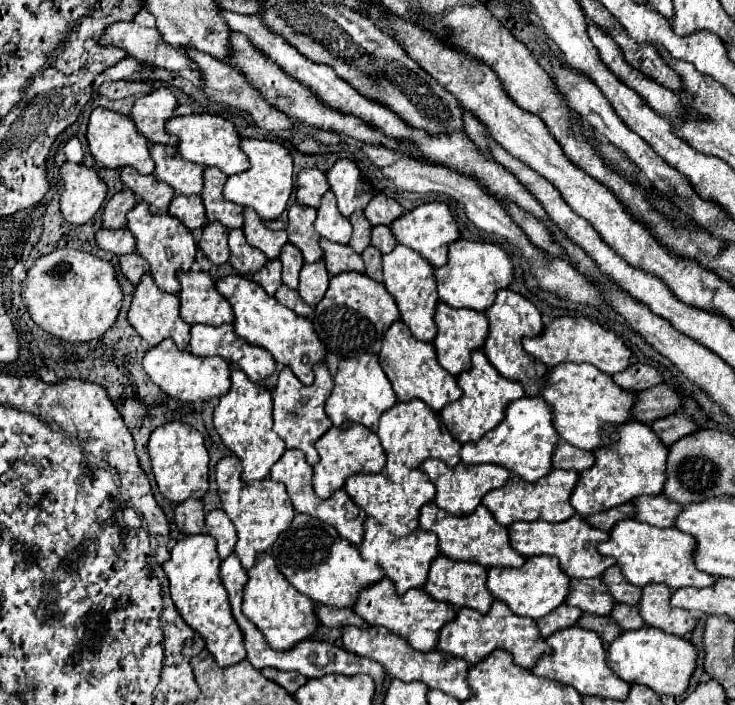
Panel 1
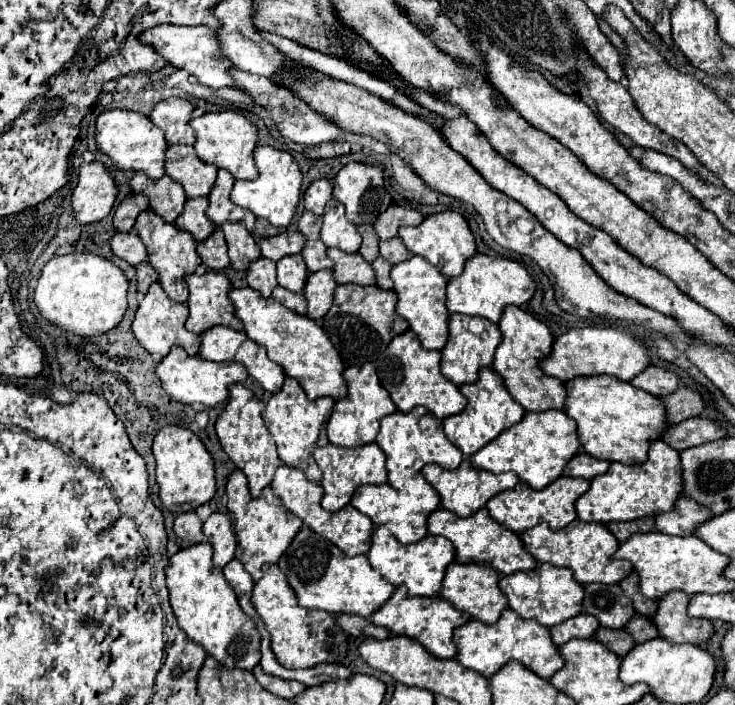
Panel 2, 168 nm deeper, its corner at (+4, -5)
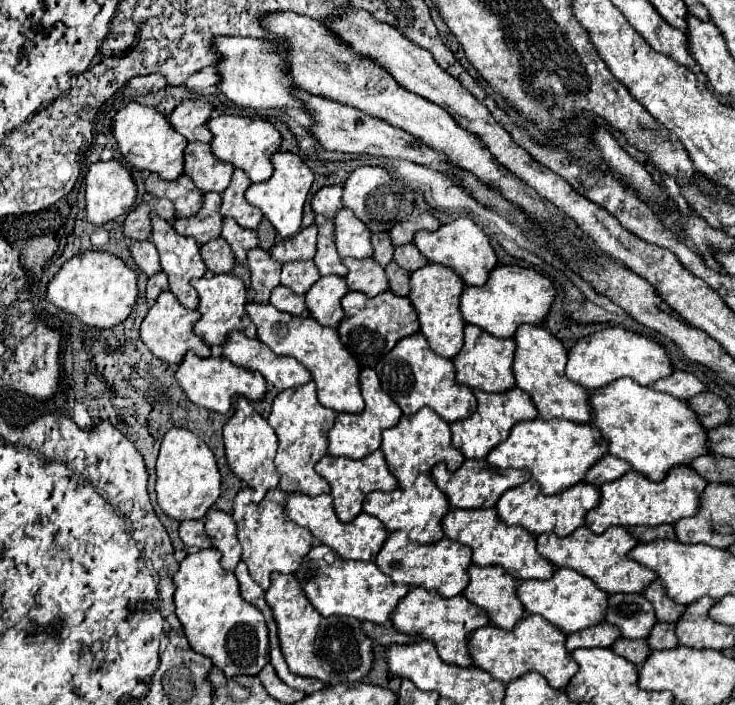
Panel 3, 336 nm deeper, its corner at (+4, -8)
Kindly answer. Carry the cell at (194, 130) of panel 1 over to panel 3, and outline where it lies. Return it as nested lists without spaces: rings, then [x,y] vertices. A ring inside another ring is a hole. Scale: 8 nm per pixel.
[[[240,115],[212,117],[208,119],[206,125],[214,135],[210,149],[220,161],[226,161],[234,165],[236,169],[242,169],[252,183],[262,183],[270,179],[272,175],[270,155],[276,153],[280,147],[280,133],[274,129],[274,125],[262,119],[250,119],[250,117],[240,117]]]

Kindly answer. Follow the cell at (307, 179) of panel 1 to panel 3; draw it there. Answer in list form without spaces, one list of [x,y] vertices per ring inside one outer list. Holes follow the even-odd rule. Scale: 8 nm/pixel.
[[[332,185],[332,187],[322,187],[320,191],[314,193],[310,205],[314,209],[314,213],[320,213],[328,219],[332,219],[336,215],[336,209],[342,207],[342,187],[340,185]]]

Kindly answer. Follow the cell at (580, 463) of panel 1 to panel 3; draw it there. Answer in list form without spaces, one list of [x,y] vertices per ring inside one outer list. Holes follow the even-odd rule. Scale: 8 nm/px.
[[[604,455],[600,461],[596,461],[586,471],[584,481],[594,487],[600,487],[606,481],[616,481],[620,475],[624,475],[628,471],[630,471],[630,465],[626,461],[620,461],[618,457],[612,457],[612,455]]]

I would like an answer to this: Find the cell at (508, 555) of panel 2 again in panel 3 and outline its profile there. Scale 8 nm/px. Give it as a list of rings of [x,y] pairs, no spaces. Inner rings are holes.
[[[450,509],[446,517],[442,519],[444,535],[452,541],[458,541],[474,551],[472,563],[474,565],[498,565],[506,569],[514,579],[550,579],[554,573],[552,563],[548,563],[544,557],[538,557],[536,553],[536,537],[530,535],[522,527],[510,527],[502,523],[496,515],[496,509],[476,509],[476,511],[464,511],[464,509]]]

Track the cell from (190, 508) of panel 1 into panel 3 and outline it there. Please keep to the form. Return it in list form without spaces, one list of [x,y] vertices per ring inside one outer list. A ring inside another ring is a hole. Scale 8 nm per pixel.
[[[182,521],[180,523],[180,539],[184,545],[188,545],[192,551],[196,549],[206,549],[210,547],[210,539],[204,533],[204,523],[198,521]]]

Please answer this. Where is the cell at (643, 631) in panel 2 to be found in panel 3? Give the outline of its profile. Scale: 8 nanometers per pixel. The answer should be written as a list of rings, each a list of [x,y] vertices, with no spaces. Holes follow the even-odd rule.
[[[656,623],[646,641],[648,641],[650,649],[672,649],[678,645],[672,623]]]

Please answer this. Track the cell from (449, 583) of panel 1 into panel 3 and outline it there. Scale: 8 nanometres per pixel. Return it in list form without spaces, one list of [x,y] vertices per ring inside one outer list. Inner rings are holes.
[[[468,567],[468,587],[462,595],[484,609],[490,623],[510,631],[522,619],[524,607],[516,597],[516,579],[502,567]]]

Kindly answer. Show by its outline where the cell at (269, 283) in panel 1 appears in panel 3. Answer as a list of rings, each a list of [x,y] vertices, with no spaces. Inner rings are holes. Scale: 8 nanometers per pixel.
[[[256,247],[248,251],[248,267],[252,273],[250,287],[256,291],[254,301],[266,303],[270,291],[280,285],[280,263],[274,261],[266,251]]]

